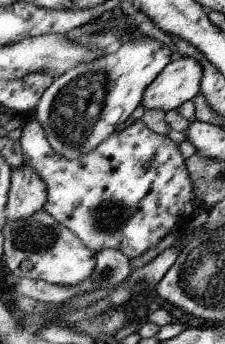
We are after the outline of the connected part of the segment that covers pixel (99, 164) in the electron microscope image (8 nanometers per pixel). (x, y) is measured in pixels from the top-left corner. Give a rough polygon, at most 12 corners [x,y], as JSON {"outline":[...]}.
{"outline":[[24,118],[42,210],[136,258],[198,212],[176,144],[140,120],[80,160]]}

